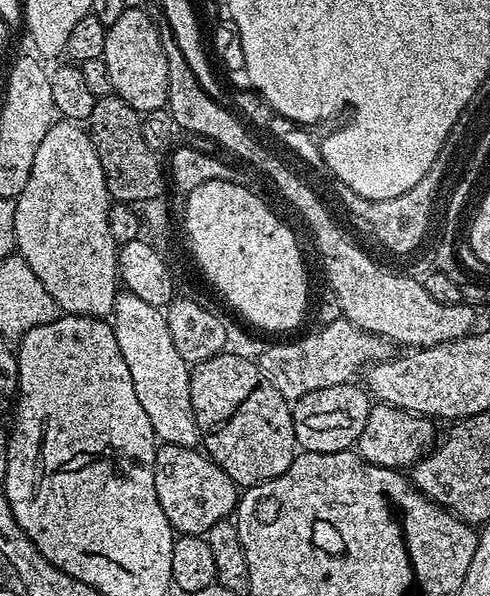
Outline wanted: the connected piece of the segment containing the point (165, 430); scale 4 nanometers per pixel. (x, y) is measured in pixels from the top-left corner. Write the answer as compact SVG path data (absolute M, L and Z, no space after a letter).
M122 289L115 297L110 324L130 370L138 403L149 416L157 440L167 445L197 448L201 440L190 399L191 368L175 350L163 310Z

